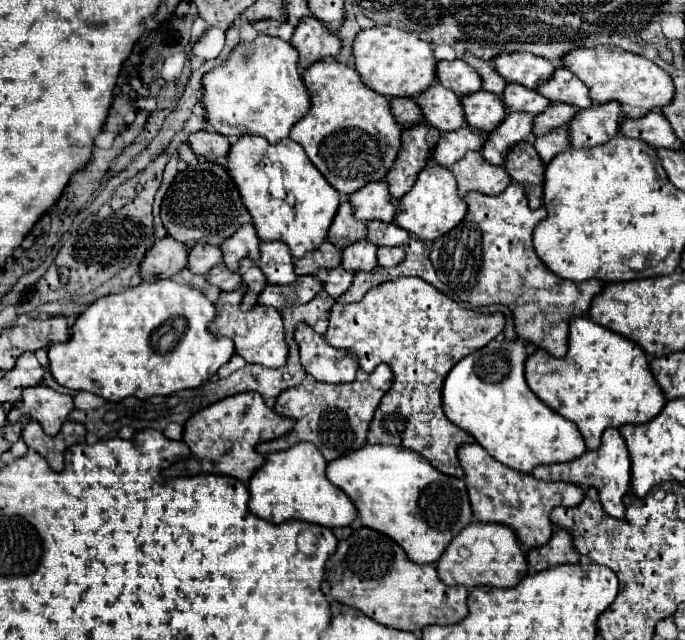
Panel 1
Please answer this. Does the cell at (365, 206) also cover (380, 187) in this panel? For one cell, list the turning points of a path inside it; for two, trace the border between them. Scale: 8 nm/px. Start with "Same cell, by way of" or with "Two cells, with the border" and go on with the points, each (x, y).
Same cell, by way of (374, 198)

